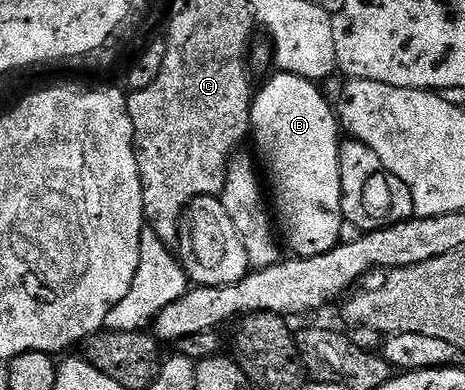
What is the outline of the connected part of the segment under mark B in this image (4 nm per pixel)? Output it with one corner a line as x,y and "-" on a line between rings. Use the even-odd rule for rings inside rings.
277,72
262,88
260,85
256,89
249,127
251,144
253,140
254,146
257,147
256,159
263,169
268,187
269,184
273,187
271,208
275,213
275,224
279,229
284,247
286,249
289,247
294,257
327,254
327,250
331,250
342,239
341,228
343,229
341,175
339,174
343,129
334,105
314,81
299,78
295,74

